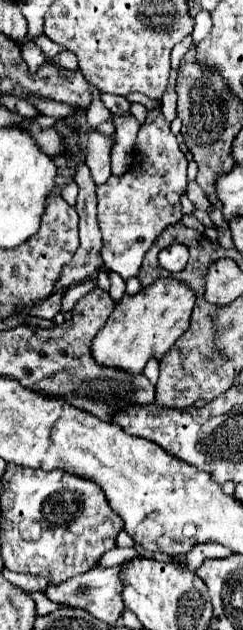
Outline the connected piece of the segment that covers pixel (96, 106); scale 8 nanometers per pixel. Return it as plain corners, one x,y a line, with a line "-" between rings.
90,84
89,89
93,101
91,101
91,107
87,109
87,125
89,125
89,129
97,129
97,125
111,119
113,113
109,113
109,109
101,103
100,91
92,84

